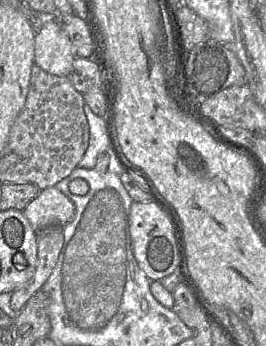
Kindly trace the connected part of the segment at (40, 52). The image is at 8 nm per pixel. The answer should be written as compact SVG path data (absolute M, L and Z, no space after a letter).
M50 20L36 31L34 64L45 72L67 77L75 57L72 43L57 21Z

